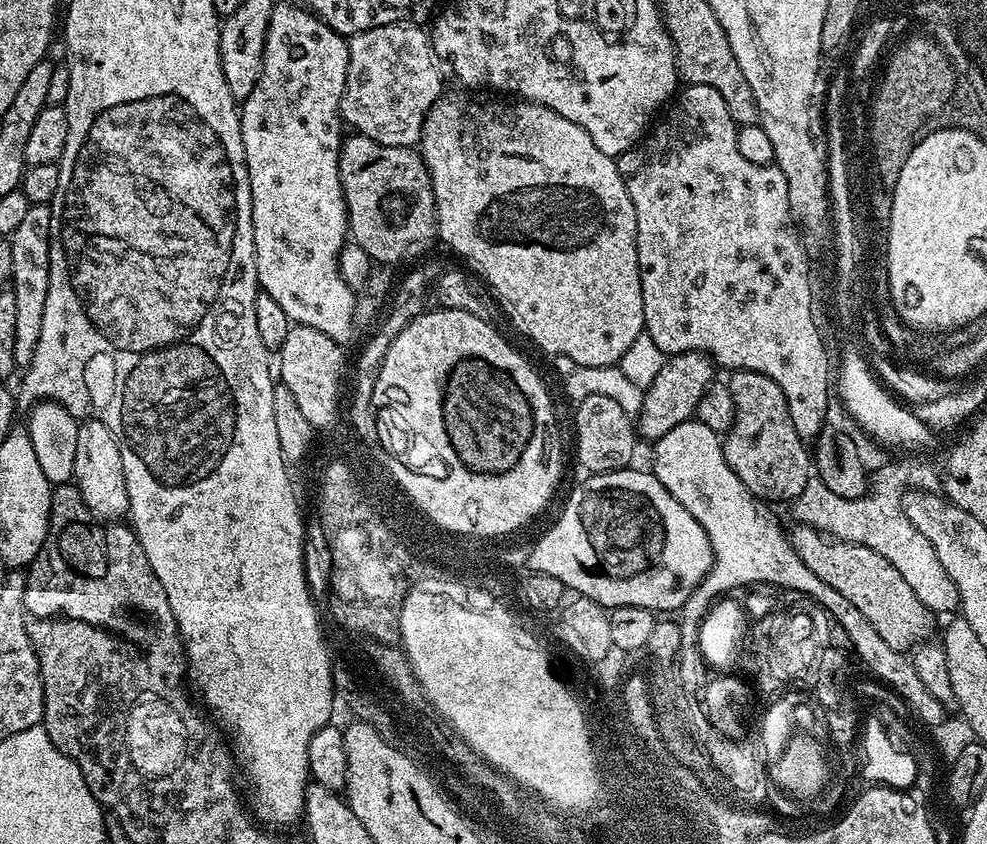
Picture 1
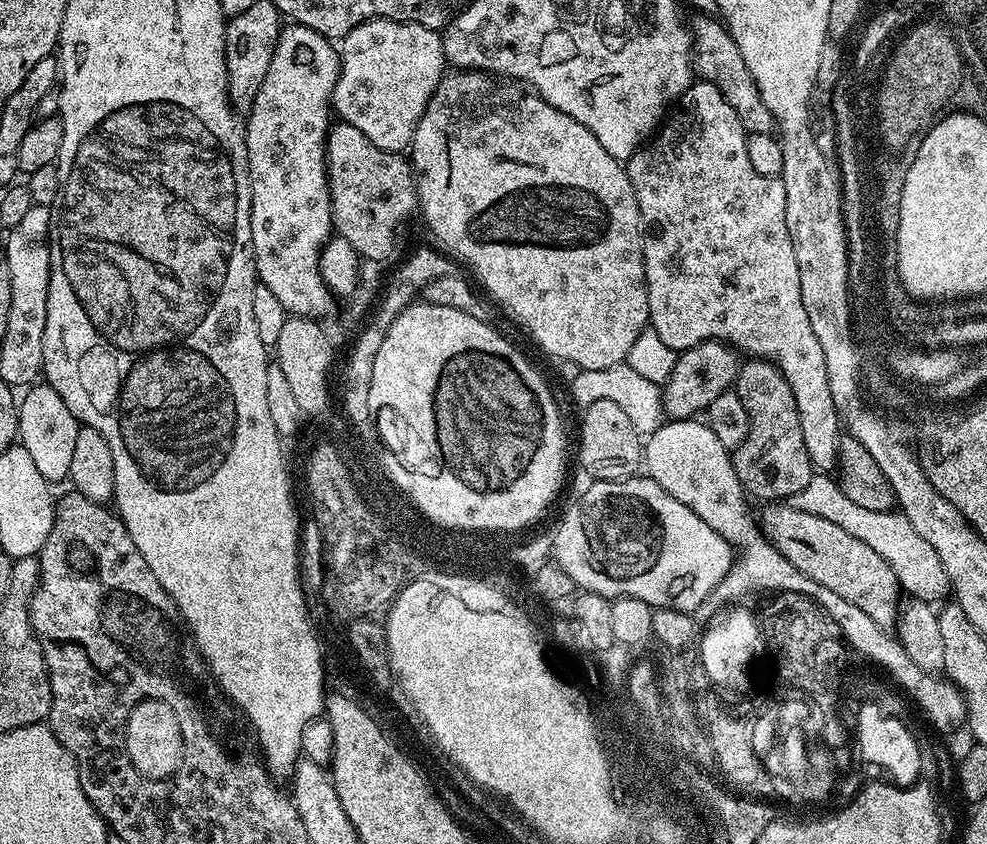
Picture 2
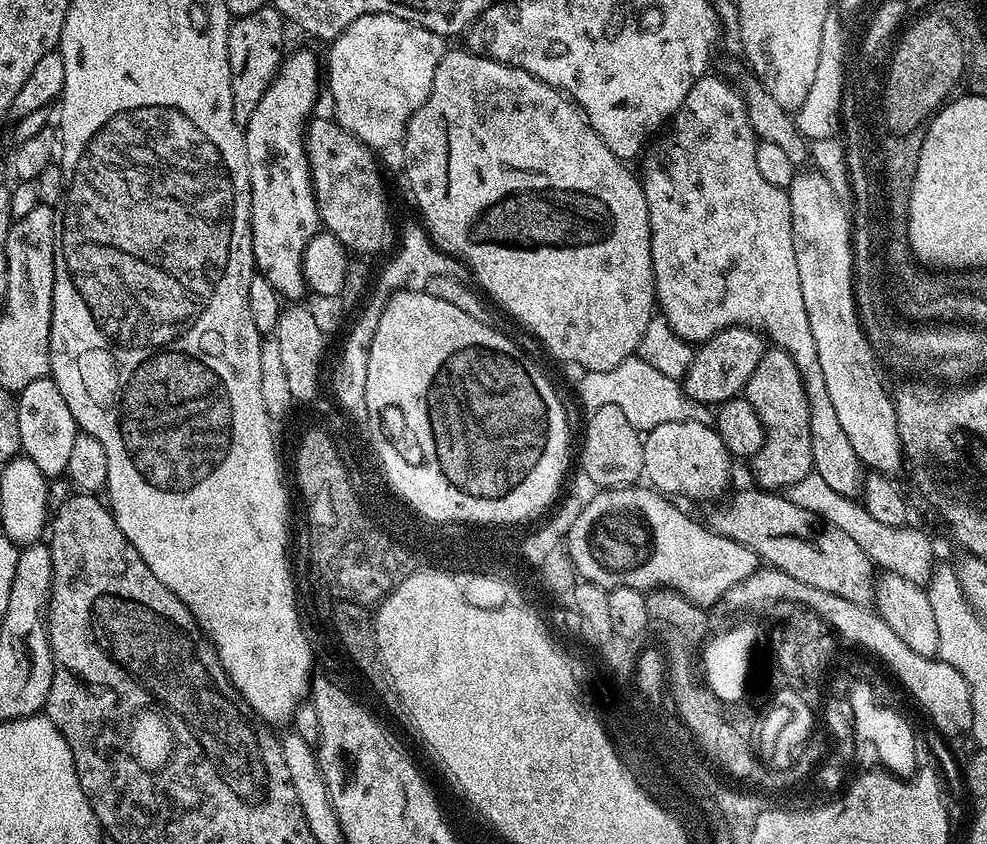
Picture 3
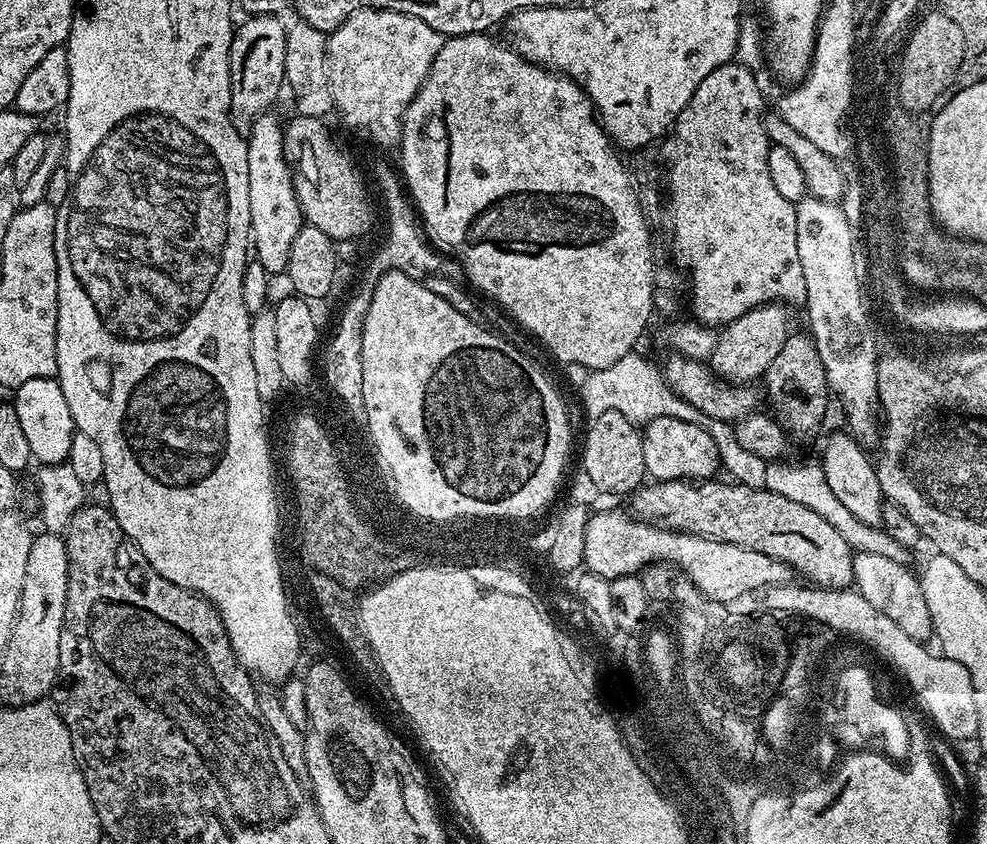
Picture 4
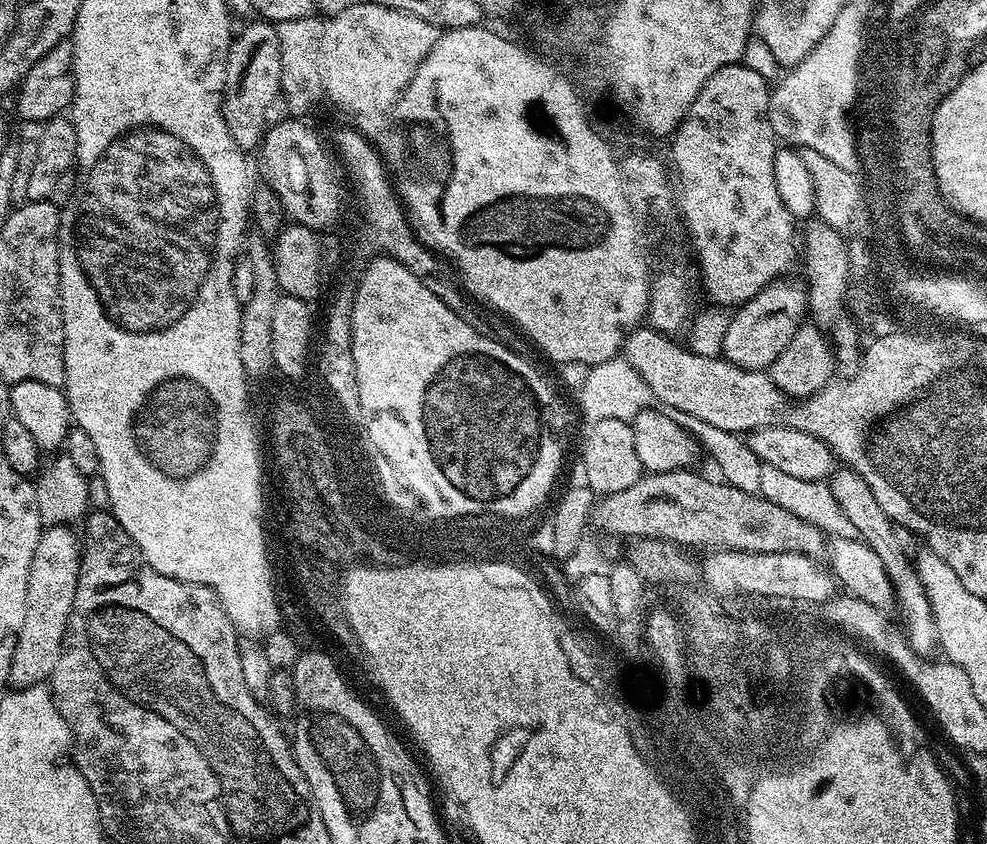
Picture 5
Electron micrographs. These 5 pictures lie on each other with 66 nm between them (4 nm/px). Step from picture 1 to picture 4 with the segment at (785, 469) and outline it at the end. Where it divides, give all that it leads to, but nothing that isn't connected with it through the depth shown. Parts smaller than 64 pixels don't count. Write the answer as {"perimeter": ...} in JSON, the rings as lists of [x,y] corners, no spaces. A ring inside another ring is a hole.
{"perimeter":[[[808,334],[803,335],[789,335],[782,350],[778,350],[778,358],[774,358],[774,362],[770,362],[770,366],[765,370],[762,385],[764,384],[765,390],[768,391],[767,407],[784,428],[787,439],[808,444],[815,438],[816,431],[828,412],[830,393],[826,372],[822,370],[822,362],[818,358],[818,350],[812,337]]]}

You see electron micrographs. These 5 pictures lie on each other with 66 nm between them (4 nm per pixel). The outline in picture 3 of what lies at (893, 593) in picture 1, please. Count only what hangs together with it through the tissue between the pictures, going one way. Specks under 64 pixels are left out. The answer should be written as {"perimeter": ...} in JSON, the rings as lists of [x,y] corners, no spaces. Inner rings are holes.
{"perimeter":[[[751,487],[745,492],[733,491],[727,497],[729,500],[725,508],[713,510],[710,521],[712,531],[737,540],[739,544],[747,544],[765,565],[780,568],[798,582],[806,582],[818,590],[826,590],[826,594],[838,594],[838,598],[846,598],[846,602],[868,606],[875,601],[876,580],[872,559],[862,550],[862,546],[858,546],[858,542],[854,542],[854,538],[850,538],[850,534],[842,534],[842,530],[831,526],[822,526],[820,517],[810,510],[802,510],[802,506],[794,506],[787,495]]]}

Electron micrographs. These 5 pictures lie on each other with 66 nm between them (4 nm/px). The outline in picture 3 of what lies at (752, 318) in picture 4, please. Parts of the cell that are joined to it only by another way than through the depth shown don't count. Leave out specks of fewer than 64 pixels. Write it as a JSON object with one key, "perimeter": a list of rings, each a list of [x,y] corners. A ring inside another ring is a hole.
{"perimeter":[[[727,328],[714,334],[695,349],[682,379],[685,394],[697,403],[709,406],[719,406],[733,396],[741,395],[764,351],[765,337],[754,328]]]}

